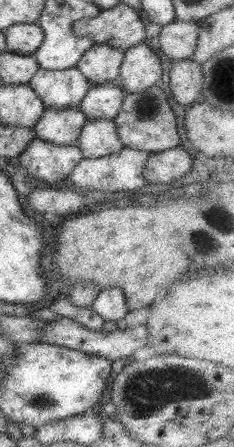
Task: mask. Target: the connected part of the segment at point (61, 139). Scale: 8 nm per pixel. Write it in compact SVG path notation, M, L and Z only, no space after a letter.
M75 107L57 110L45 108L32 127L34 137L53 145L77 145L81 128L87 122L84 113Z

